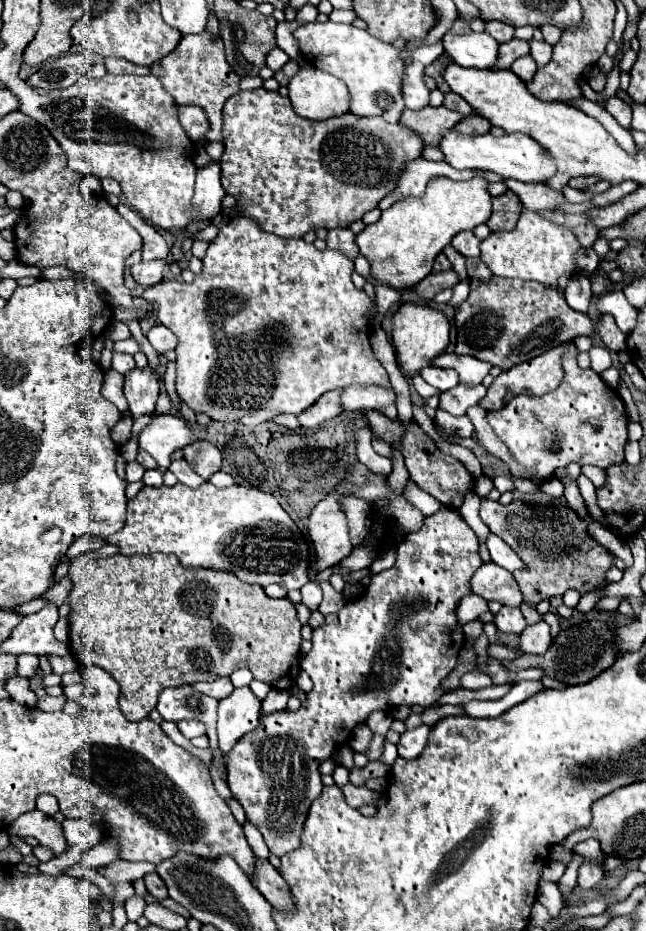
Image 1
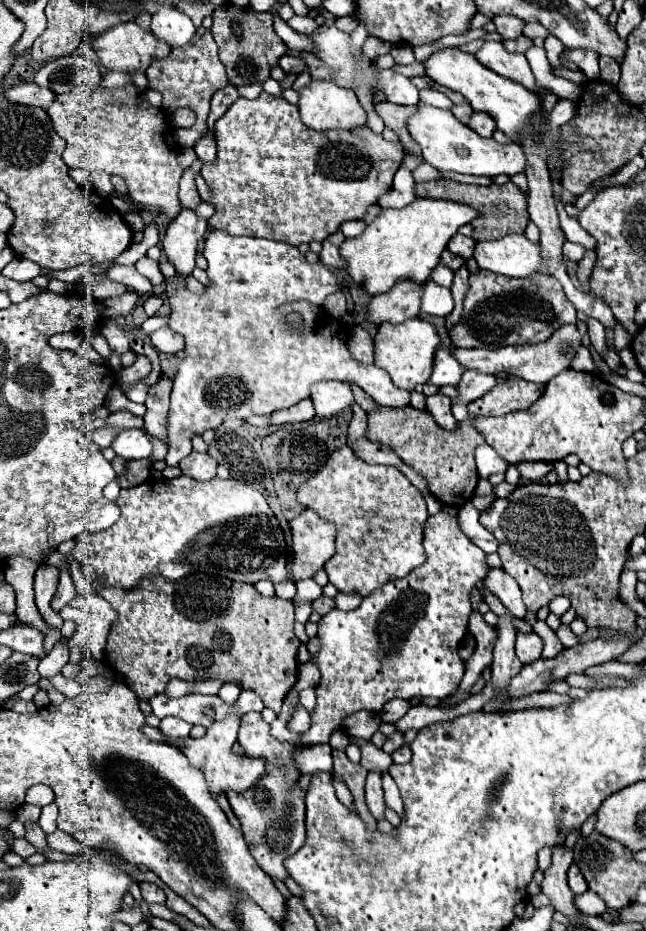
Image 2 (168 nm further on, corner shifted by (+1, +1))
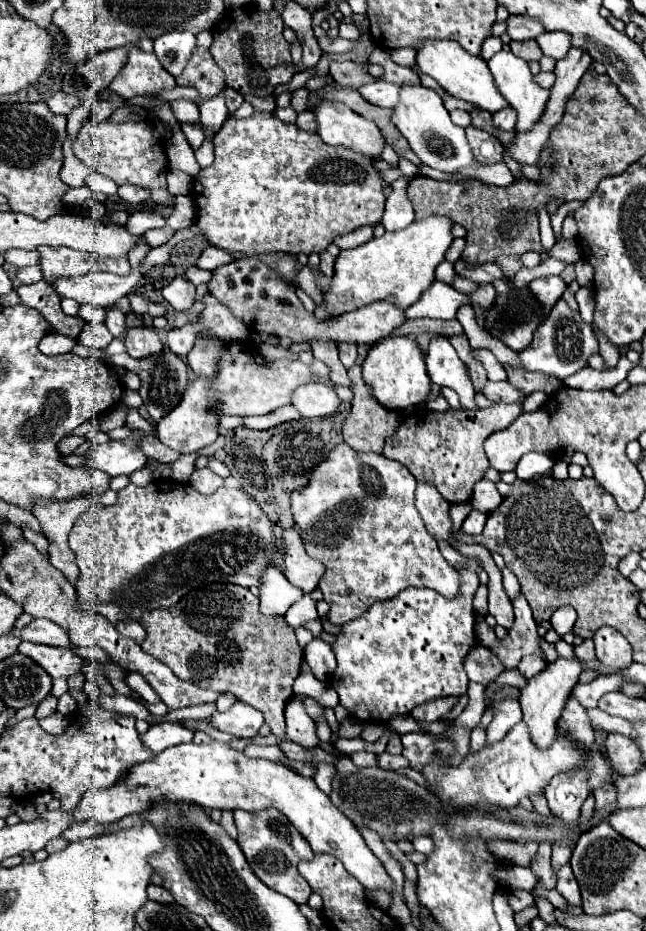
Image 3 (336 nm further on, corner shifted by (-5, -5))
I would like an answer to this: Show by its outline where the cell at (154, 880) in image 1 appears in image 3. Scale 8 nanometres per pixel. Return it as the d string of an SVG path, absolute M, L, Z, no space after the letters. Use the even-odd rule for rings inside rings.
M149 885L147 895L151 901L157 901L157 903L173 903L173 897L169 895L169 891L163 887L157 887L157 885Z

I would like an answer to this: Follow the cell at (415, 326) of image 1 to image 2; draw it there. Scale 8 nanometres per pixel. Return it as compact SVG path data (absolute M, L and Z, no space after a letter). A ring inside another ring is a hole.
M409 319L399 325L381 323L379 331L373 339L375 365L379 369L385 369L397 387L401 387L405 391L413 391L415 385L423 385L429 381L431 369L433 369L433 355L435 355L437 347L439 347L437 331L431 323L427 323L423 319Z

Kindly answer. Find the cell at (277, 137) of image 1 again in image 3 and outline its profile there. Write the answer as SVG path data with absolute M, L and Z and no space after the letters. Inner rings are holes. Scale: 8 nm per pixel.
M255 111L247 119L229 117L223 123L223 129L215 135L213 143L215 143L215 161L209 167L201 169L201 173L199 173L199 183L201 185L197 185L197 177L195 177L193 197L195 197L195 205L197 205L197 225L203 229L203 235L209 239L209 243L219 247L219 249L233 251L233 253L243 253L243 255L263 255L263 253L273 253L273 251L283 251L283 253L291 253L291 255L321 253L323 249L327 249L327 245L337 235L351 233L351 231L355 231L363 225L377 225L383 217L383 211L385 211L385 193L383 193L383 189L387 187L387 183L383 181L381 173L375 169L375 165L373 165L375 159L373 157L363 157L363 153L355 153L353 149L347 149L347 147L325 145L317 133L309 133L309 131L301 129L295 123L293 125L283 123L275 113Z

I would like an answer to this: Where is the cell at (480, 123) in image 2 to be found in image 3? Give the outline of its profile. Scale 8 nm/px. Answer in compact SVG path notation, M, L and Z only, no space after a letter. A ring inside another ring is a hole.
M507 107L507 109L499 111L499 113L493 113L493 125L499 131L513 131L515 121L517 121L517 113L511 107Z

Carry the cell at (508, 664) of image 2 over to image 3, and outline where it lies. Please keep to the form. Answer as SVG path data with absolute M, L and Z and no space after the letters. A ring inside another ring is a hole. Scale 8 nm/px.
M503 697L493 703L493 721L487 727L487 743L499 741L505 733L523 719L521 705L515 697Z

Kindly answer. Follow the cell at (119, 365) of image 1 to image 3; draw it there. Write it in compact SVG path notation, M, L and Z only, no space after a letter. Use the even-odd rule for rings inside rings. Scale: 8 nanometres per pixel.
M111 307L111 309L109 309L105 325L107 325L107 329L111 331L111 335L113 335L113 337L123 337L123 335L125 335L125 331L127 331L125 315L121 315L115 307Z

